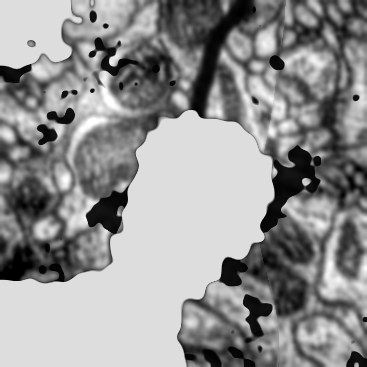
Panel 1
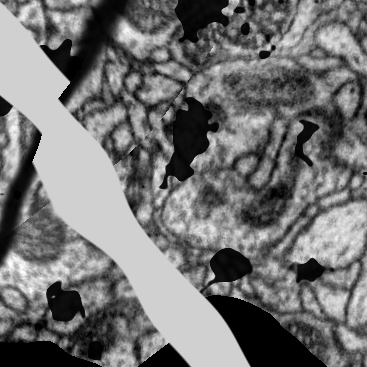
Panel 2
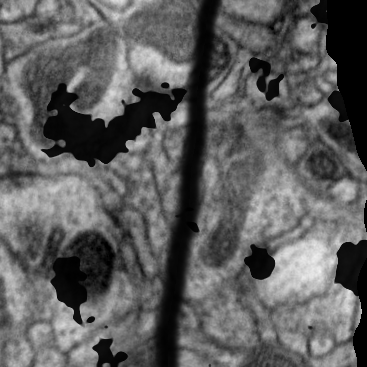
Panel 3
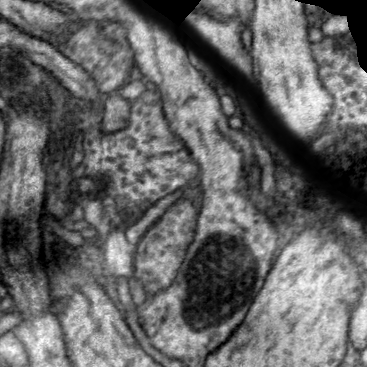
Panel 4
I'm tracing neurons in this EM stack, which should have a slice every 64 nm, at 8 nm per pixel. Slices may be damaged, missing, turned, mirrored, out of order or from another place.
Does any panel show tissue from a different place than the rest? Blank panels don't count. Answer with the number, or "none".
4

